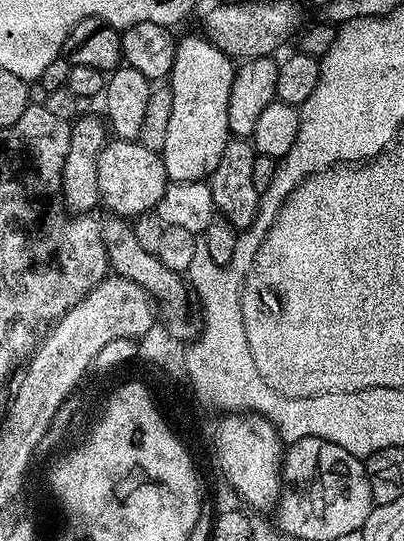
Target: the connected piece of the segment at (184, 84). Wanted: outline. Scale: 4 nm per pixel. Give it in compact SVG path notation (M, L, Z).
M204 35L185 37L176 42L174 67L167 78L168 88L173 90L171 124L167 126L167 140L164 141L160 154L170 182L205 181L213 176L219 159L223 159L223 147L231 140L227 123L227 103L231 100L231 87L235 72L234 58L227 56L219 47L212 45Z

